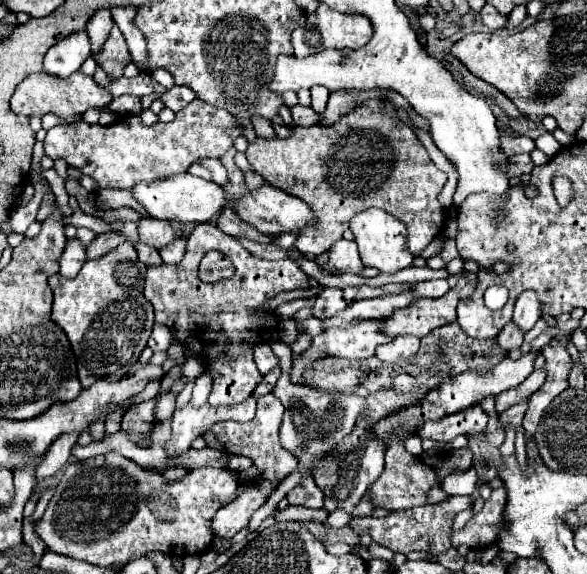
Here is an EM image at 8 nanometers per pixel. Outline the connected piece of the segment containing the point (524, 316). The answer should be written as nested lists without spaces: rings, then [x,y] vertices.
[[[524,291],[514,307],[514,317],[512,323],[522,331],[528,333],[534,323],[540,319],[540,307],[538,307],[538,297],[534,291]]]

